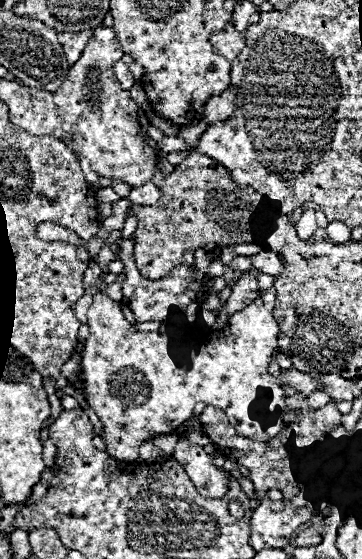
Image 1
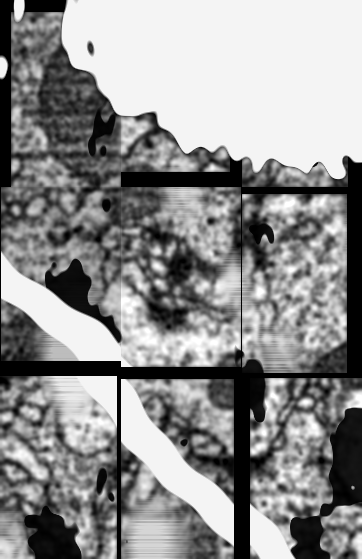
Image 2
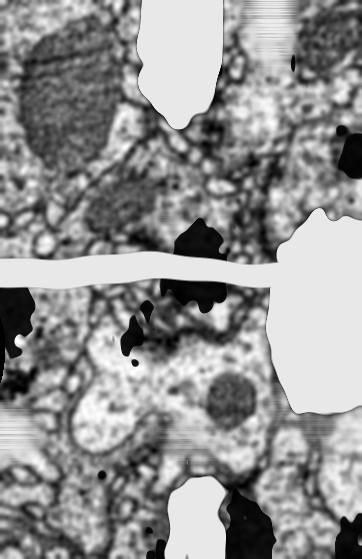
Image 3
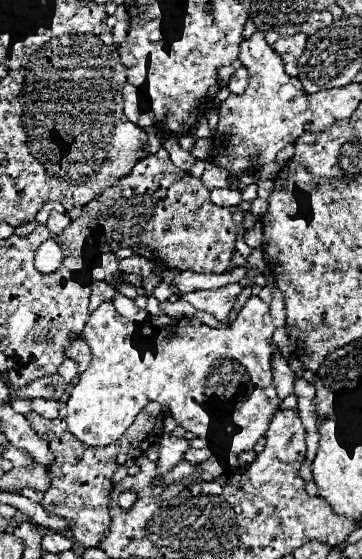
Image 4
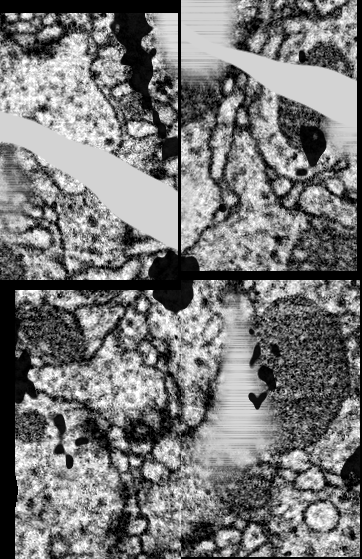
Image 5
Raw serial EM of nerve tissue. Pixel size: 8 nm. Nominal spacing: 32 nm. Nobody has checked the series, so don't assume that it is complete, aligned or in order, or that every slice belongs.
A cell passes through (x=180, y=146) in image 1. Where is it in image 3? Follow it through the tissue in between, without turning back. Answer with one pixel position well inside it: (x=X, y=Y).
(x=198, y=134)

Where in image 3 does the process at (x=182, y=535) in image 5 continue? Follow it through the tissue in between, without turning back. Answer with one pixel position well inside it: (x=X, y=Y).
(x=39, y=331)

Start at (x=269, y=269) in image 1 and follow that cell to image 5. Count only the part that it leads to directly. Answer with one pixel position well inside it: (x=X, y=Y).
(x=253, y=537)

